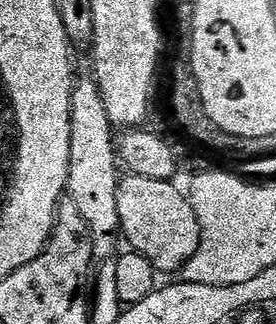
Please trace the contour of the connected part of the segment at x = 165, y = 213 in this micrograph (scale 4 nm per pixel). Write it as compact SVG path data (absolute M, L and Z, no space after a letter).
M127 175L119 182L117 191L117 211L119 212L119 224L122 236L125 238L132 250L136 253L143 253L155 264L160 274L178 274L183 266L197 255L201 243L201 218L195 213L194 204L175 186L171 181L158 181L157 179L145 179Z

